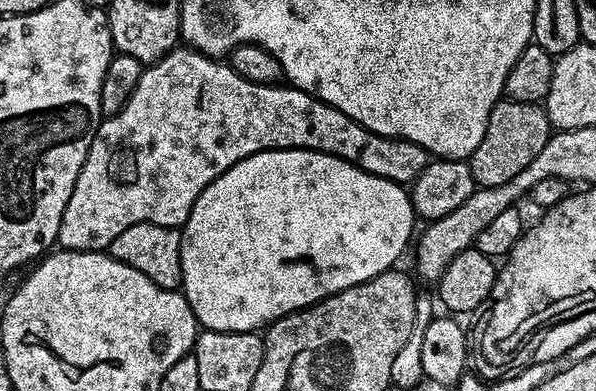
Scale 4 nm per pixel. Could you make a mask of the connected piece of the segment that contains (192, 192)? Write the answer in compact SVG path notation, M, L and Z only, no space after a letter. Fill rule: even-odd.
M176 48L168 52L159 62L150 63L144 69L141 80L137 80L137 88L131 93L127 103L117 113L104 117L103 121L99 123L99 130L89 148L89 156L77 176L73 196L69 196L69 204L65 204L65 212L57 239L58 245L64 250L106 251L113 244L113 240L117 240L117 236L121 236L121 232L125 232L125 228L133 228L133 224L148 222L162 226L182 227L183 223L187 221L189 212L193 212L193 204L197 204L197 196L201 196L201 192L205 192L205 188L209 188L209 184L213 184L213 180L217 180L217 176L221 176L221 172L233 168L233 164L245 160L245 156L253 156L257 152L265 152L266 150L316 150L317 152L325 152L337 156L373 176L388 178L400 184L414 182L429 161L427 151L422 150L417 144L407 142L404 138L386 138L380 134L369 132L361 124L349 120L349 116L345 116L345 112L337 112L337 108L317 100L312 94L295 89L290 84L268 84L245 80L245 76L237 73L226 61L210 58L208 54L203 54L200 50Z

